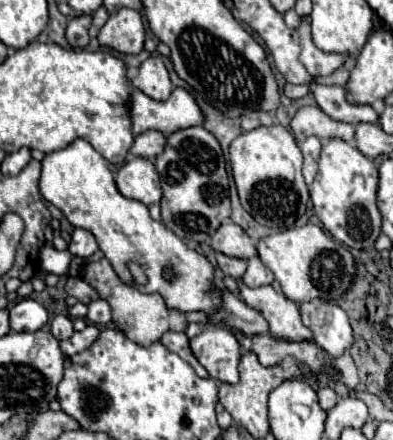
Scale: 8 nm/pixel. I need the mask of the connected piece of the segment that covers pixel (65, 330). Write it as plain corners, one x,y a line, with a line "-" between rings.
57,315
53,321
51,321
51,333
55,339
63,341
63,339
69,339
71,333
73,333
73,325
71,325
71,319
65,317
65,315

